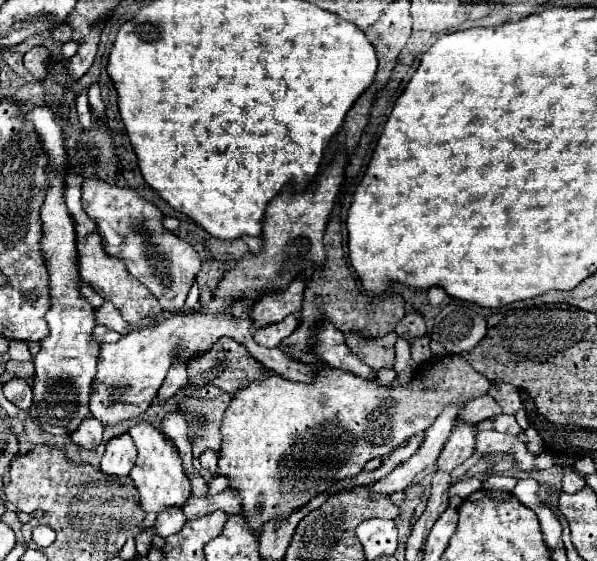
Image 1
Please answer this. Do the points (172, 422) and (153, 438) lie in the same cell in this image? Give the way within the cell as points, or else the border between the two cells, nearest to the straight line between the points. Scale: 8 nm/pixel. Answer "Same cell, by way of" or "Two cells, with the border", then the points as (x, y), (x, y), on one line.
Two cells, with the border (161, 430), (177, 446), (177, 449), (179, 450), (179, 455), (181, 455), (181, 459), (183, 459), (183, 467), (185, 468), (185, 473), (187, 474)

